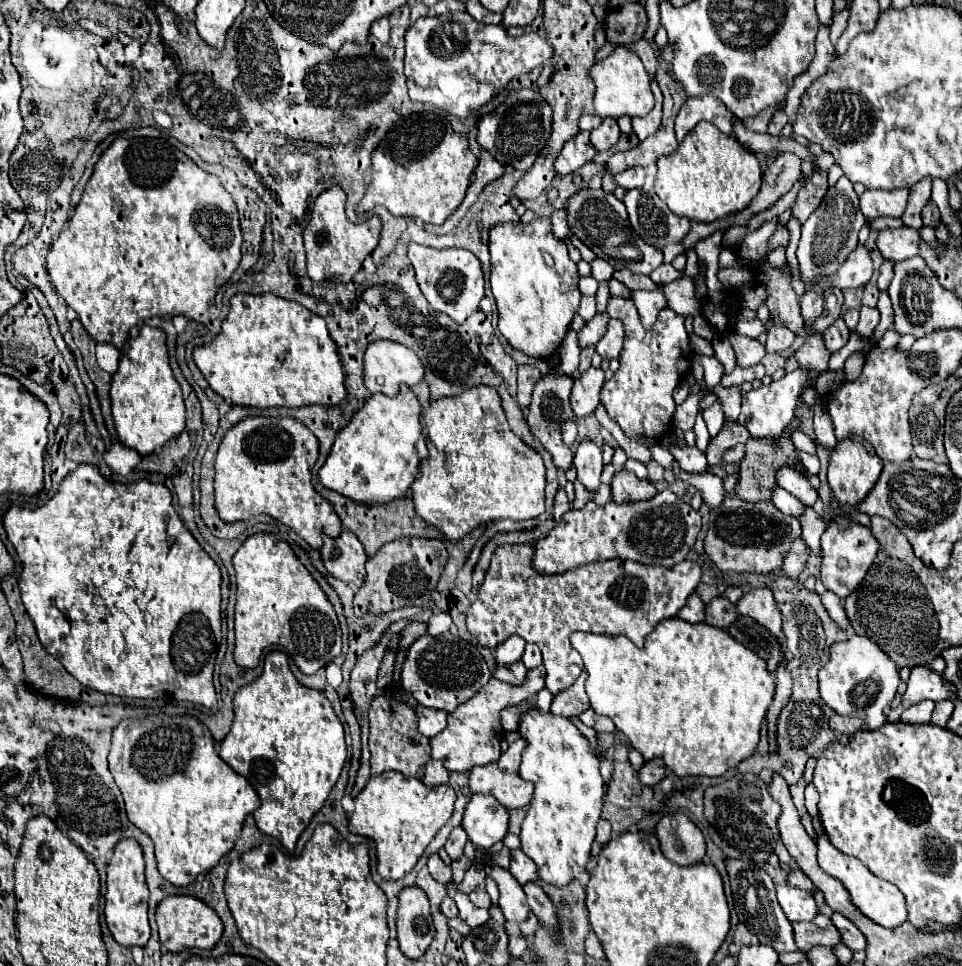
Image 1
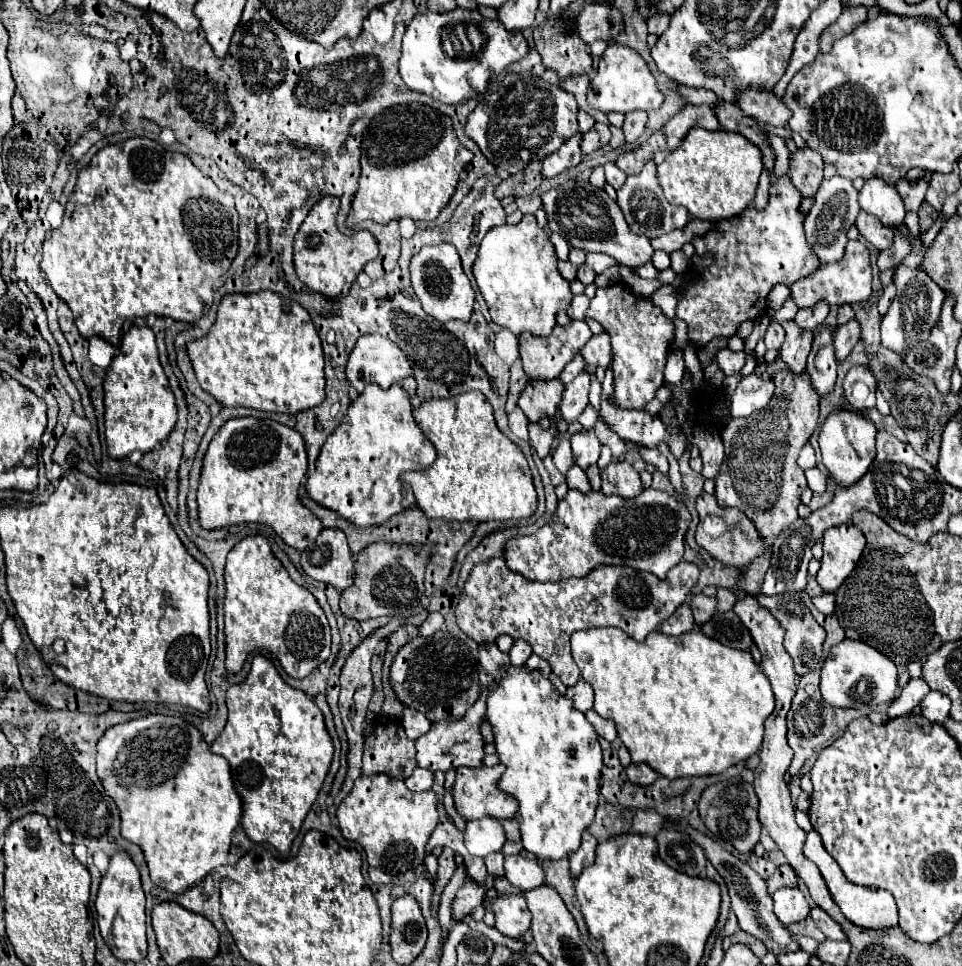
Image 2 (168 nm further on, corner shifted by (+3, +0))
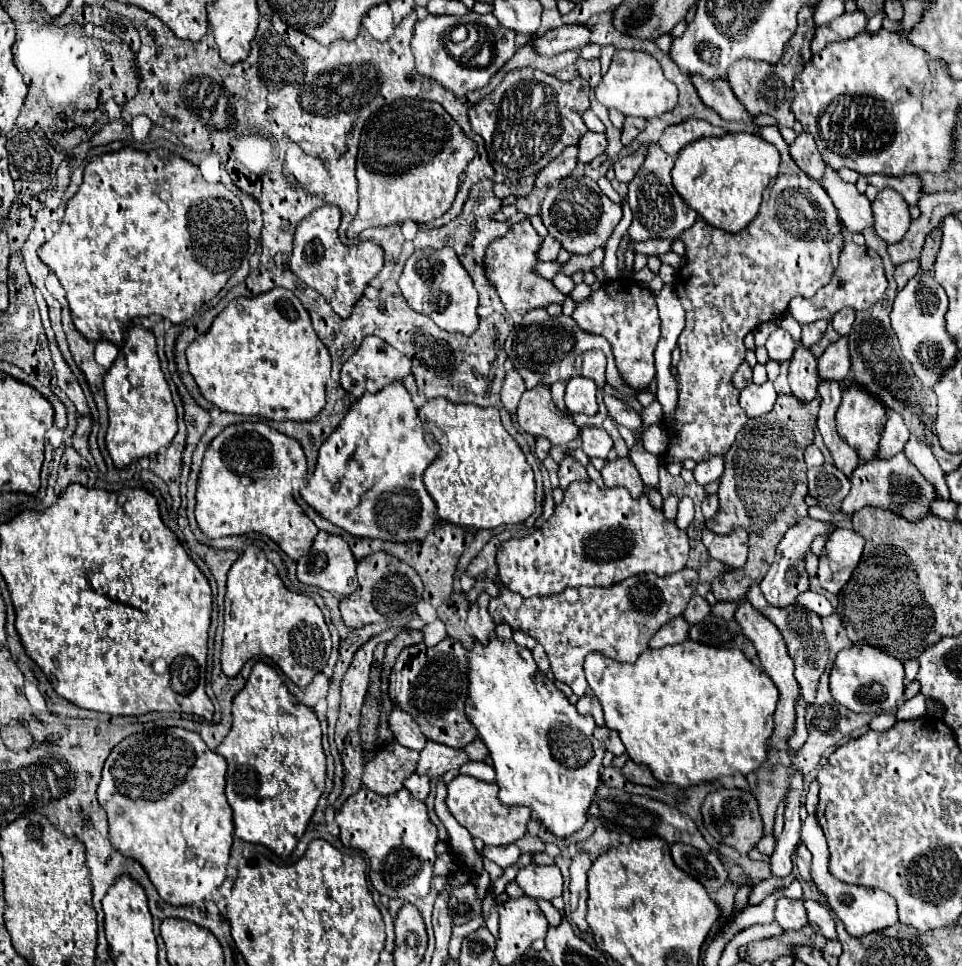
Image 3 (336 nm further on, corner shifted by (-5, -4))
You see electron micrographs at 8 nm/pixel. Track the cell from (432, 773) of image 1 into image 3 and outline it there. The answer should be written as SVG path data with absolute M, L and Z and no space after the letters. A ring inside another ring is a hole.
M412 774L410 778L404 780L404 788L408 788L416 800L426 800L430 794L430 780L424 776Z

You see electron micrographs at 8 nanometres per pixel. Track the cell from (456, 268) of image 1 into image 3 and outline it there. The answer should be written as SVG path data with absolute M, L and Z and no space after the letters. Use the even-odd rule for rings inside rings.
M452 248L416 250L406 262L398 286L408 306L420 314L430 316L442 330L462 332L466 336L478 330L478 292L472 284L470 274L464 270Z

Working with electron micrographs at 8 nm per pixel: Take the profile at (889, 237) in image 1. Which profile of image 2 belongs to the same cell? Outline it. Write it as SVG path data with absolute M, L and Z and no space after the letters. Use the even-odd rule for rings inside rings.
M860 210L854 224L856 224L858 232L860 232L870 244L874 244L878 250L884 250L884 248L892 246L894 230L888 228L888 226L884 226L876 216L866 214L864 210Z

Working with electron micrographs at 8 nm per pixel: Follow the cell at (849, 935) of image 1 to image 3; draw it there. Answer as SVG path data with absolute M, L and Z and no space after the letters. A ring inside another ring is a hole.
M806 900L804 906L806 906L806 912L808 912L810 926L812 926L816 932L820 932L824 938L836 940L836 938L838 938L838 934L836 934L836 922L834 922L834 918L830 916L828 908L826 908L822 902L818 902L818 900Z

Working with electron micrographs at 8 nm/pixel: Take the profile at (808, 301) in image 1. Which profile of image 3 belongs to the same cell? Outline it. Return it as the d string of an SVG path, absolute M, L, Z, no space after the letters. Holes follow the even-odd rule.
M816 320L812 324L804 324L802 326L802 344L804 346L812 346L814 342L818 342L822 338L822 334L826 332L826 320Z

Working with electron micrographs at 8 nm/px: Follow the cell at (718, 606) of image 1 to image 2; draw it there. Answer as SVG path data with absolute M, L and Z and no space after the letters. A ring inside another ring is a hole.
M696 594L690 598L690 608L694 614L694 622L700 626L704 622L708 622L708 618L712 618L712 614L716 612L716 598L708 598L704 594Z

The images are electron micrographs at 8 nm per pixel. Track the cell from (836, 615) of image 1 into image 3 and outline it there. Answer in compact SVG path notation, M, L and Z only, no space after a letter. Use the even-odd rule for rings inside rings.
M812 590L800 594L798 602L800 602L802 606L808 606L810 610L814 610L818 616L828 616L828 614L834 612L832 604L830 604L822 594L816 594L816 592L812 592Z

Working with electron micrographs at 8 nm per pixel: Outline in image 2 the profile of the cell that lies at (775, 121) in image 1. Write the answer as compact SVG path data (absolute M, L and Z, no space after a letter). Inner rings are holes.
M746 88L738 94L738 106L744 114L758 118L762 124L770 122L772 126L786 126L790 110L774 94L774 90L754 90Z

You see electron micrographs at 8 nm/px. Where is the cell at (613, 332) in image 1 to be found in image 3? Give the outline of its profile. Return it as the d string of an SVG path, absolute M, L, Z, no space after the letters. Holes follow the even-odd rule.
M600 350L584 352L582 356L582 376L592 378L598 386L604 386L604 374L606 374L606 356Z

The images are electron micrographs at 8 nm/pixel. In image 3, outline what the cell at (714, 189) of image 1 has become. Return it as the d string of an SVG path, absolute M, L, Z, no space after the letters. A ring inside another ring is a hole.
M736 132L718 138L700 138L680 150L672 168L672 182L684 202L708 224L726 232L744 230L758 214L762 192L776 176L780 154L756 134Z

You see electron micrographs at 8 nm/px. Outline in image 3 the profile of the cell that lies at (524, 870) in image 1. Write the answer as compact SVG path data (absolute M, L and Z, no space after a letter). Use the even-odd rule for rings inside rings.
M532 862L530 866L524 866L518 870L516 882L530 898L552 900L562 894L562 874L554 864L538 866Z

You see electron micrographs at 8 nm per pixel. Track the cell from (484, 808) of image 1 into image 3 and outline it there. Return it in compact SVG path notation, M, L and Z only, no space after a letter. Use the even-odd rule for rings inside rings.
M512 844L512 846L484 846L482 856L496 862L502 868L508 868L518 860L520 850L516 844Z

